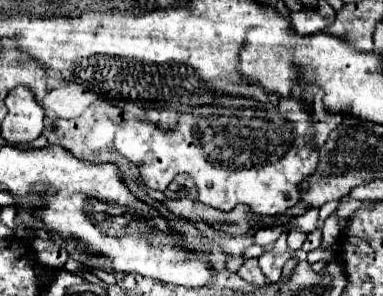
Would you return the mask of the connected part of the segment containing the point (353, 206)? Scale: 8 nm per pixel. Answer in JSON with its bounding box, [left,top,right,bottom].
[335,199,365,217]

